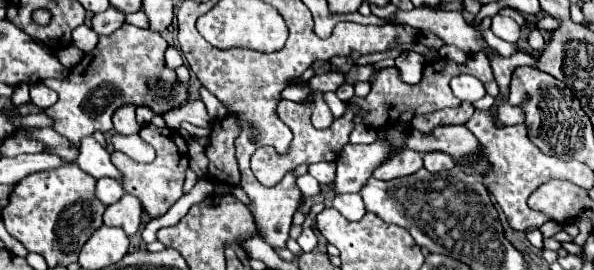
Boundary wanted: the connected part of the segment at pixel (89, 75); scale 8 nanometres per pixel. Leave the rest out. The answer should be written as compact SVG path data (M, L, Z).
M124 23L108 37L100 37L98 45L70 69L64 79L46 79L44 83L58 91L58 101L44 113L54 119L54 129L64 135L74 147L80 139L94 131L110 131L112 115L120 105L150 105L156 115L180 107L188 101L188 85L180 83L176 71L166 67L164 51L168 43L160 33Z

